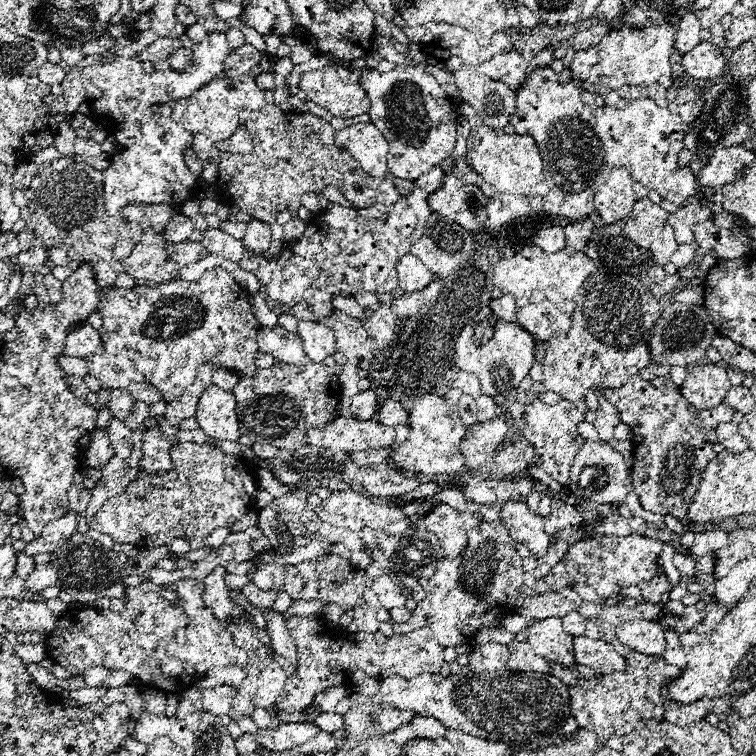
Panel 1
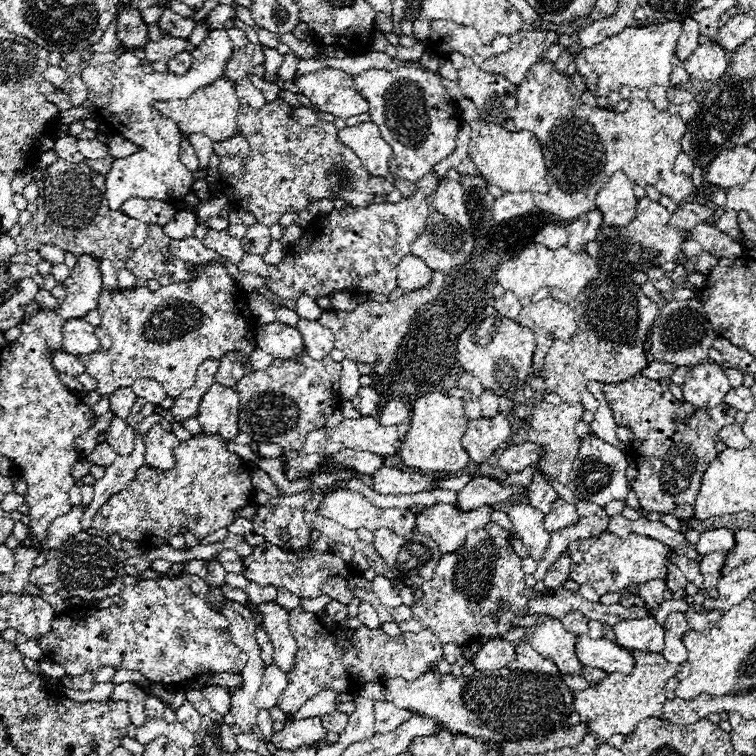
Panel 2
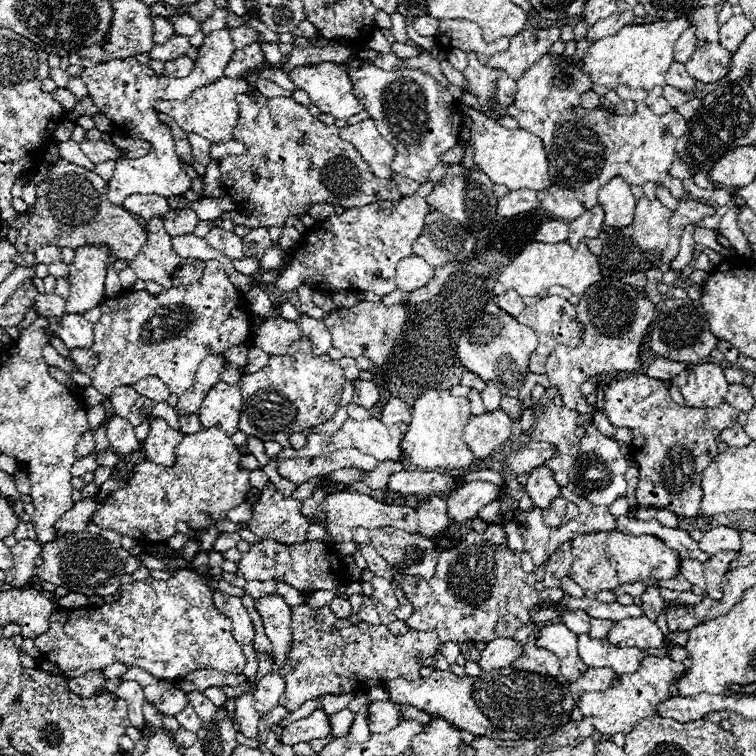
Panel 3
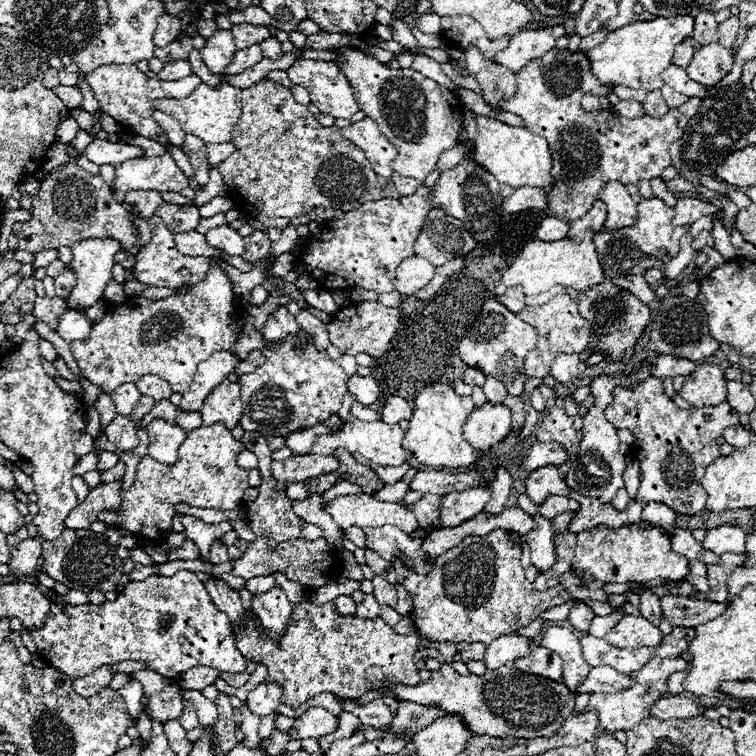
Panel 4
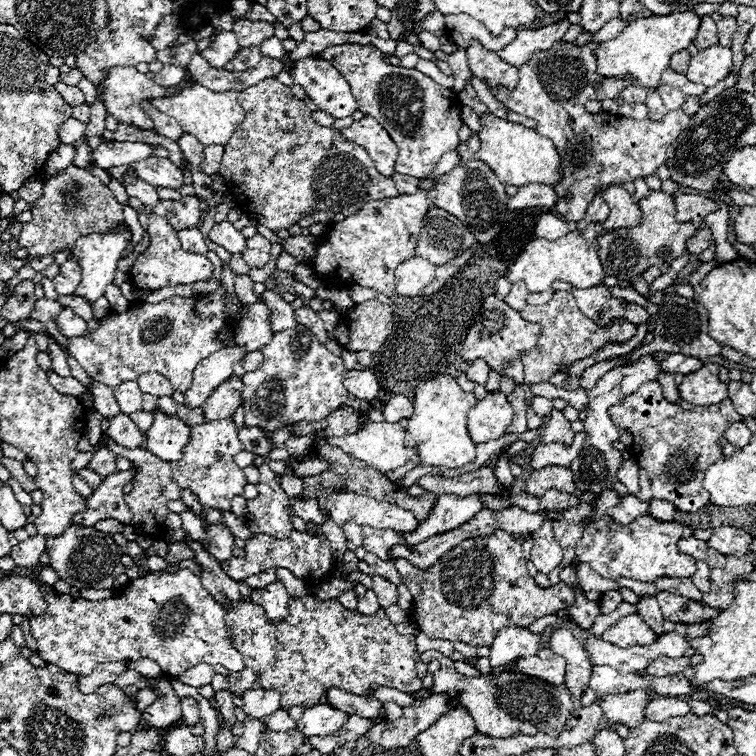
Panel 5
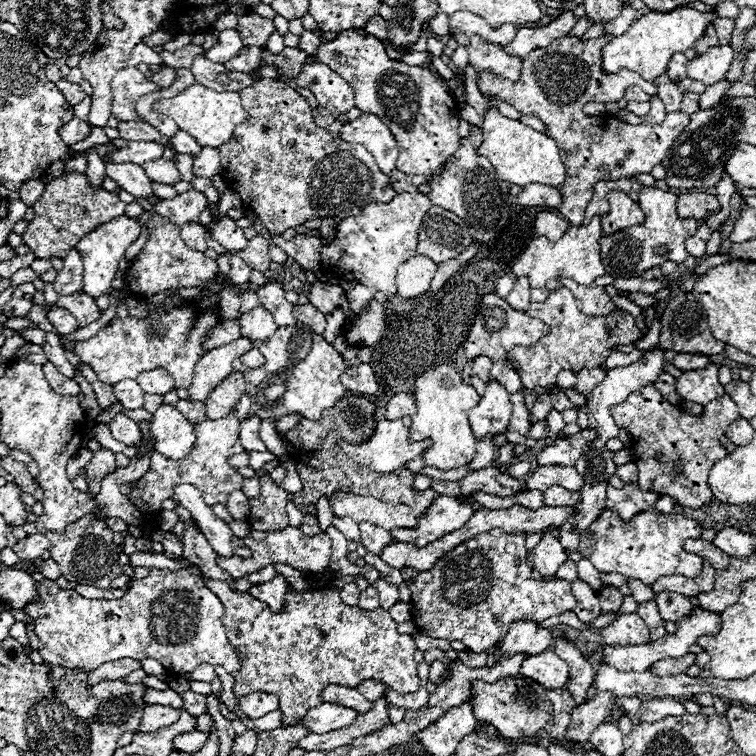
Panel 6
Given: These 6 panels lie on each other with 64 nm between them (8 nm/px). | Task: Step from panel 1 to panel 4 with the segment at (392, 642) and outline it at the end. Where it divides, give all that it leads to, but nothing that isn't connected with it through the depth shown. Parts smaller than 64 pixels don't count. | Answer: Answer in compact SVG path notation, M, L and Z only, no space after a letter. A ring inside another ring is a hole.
M304 600L292 606L290 626L276 648L264 630L256 630L252 616L246 620L248 628L236 628L236 646L252 662L268 666L268 680L276 680L284 686L282 704L298 708L302 702L314 698L320 692L330 692L340 698L358 698L368 690L390 688L396 682L418 684L418 668L414 654L420 648L422 634L412 632L406 636L396 634L382 618L364 620L358 616L340 616L332 602L314 606Z

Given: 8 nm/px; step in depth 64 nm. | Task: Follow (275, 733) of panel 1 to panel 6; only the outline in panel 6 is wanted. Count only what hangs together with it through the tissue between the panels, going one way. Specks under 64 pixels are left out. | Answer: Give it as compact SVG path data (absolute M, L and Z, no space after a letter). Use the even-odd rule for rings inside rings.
M324 702L318 708L308 710L300 722L308 728L308 732L326 734L330 730L350 726L350 722L354 722L356 716L358 716L356 710L346 710L344 706L334 706L334 704Z

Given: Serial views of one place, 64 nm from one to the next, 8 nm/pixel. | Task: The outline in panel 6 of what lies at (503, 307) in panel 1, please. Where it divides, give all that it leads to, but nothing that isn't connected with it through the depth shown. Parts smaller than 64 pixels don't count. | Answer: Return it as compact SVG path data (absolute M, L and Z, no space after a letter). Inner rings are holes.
M516 278L514 280L514 288L512 292L506 296L506 302L514 308L514 310L526 310L526 306L530 304L530 284L526 282L526 278Z

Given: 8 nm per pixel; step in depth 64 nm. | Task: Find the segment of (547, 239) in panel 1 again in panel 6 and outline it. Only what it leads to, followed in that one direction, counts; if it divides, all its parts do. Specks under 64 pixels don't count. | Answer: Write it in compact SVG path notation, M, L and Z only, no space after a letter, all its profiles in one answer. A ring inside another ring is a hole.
M540 212L534 222L534 230L538 236L546 236L548 240L558 240L566 234L570 228L570 222L566 222L556 212Z

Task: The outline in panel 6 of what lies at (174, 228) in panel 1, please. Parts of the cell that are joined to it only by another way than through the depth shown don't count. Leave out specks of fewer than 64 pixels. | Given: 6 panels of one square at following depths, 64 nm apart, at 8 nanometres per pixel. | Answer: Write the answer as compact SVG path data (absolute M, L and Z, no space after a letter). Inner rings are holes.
M190 190L184 194L178 194L172 200L162 200L158 202L152 212L160 214L164 218L168 218L170 222L174 222L176 226L182 226L186 222L198 222L198 216L202 210L208 208L208 202L204 198L204 194Z

